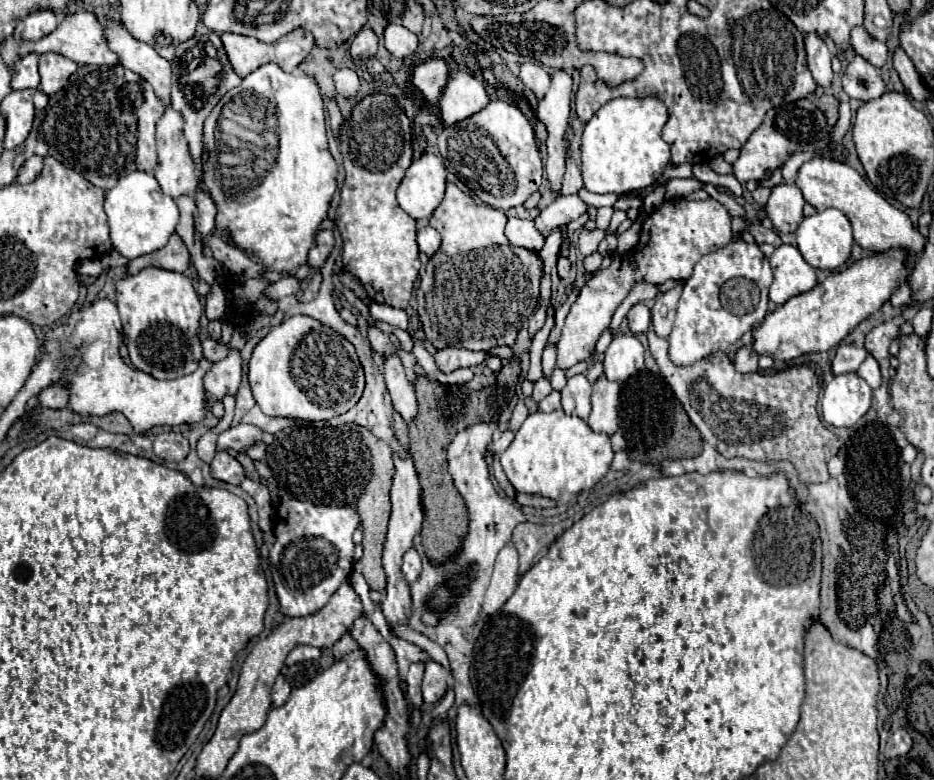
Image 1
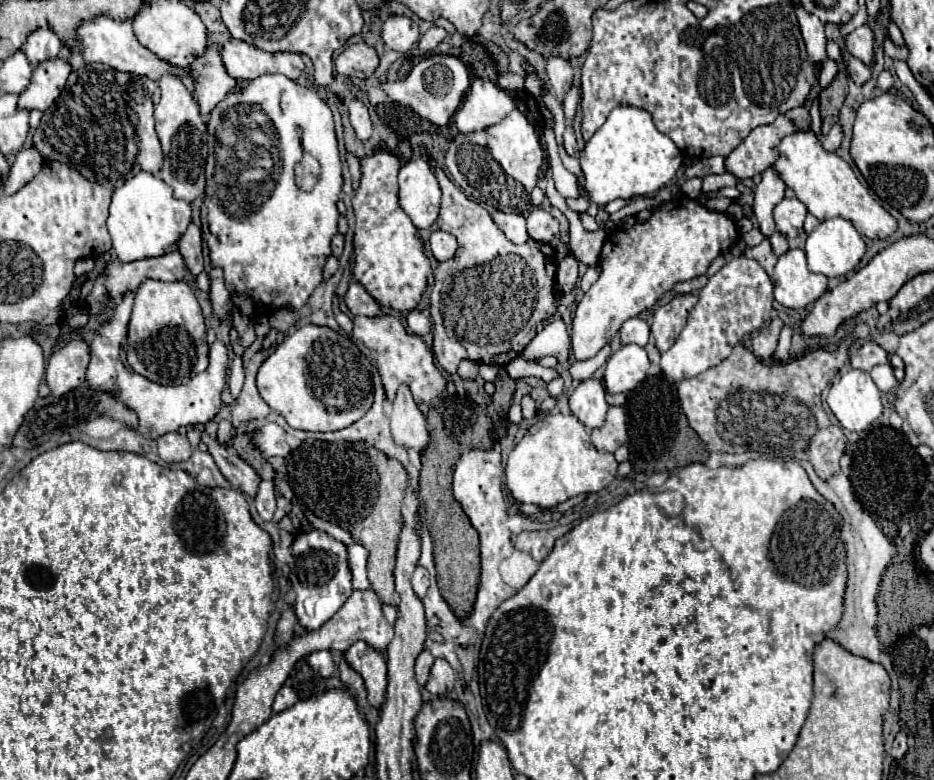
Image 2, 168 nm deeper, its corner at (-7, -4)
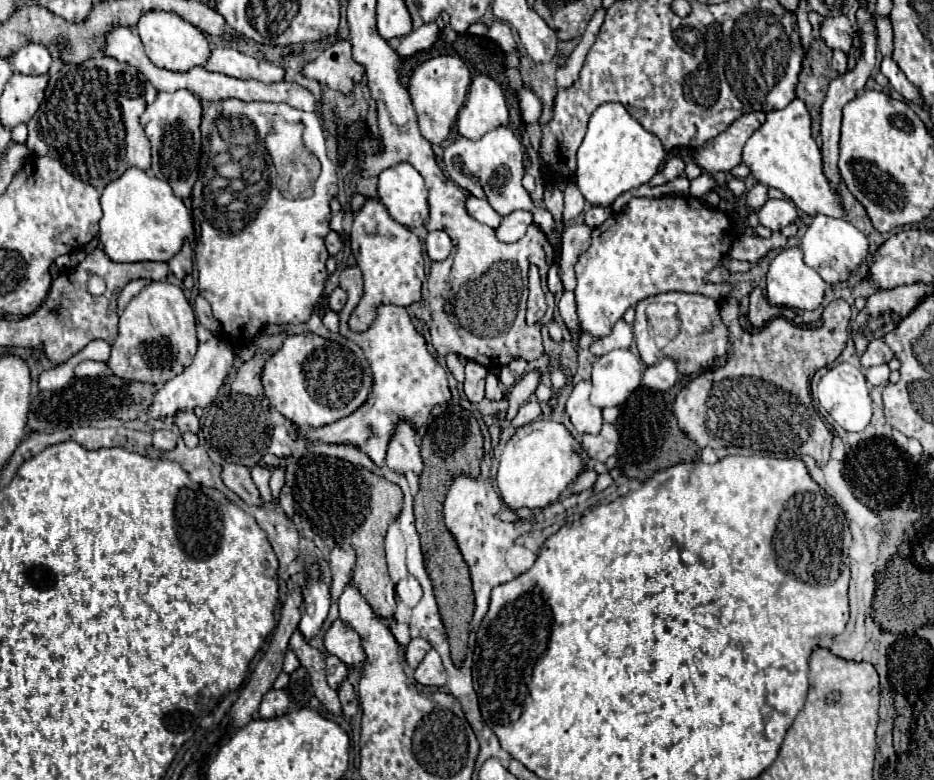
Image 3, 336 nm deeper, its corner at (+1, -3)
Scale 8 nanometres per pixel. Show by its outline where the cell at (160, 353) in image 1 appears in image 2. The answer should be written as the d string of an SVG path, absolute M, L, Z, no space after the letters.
M148 279L136 289L128 327L126 361L134 373L160 385L182 385L206 371L208 343L204 315L186 281L162 283Z

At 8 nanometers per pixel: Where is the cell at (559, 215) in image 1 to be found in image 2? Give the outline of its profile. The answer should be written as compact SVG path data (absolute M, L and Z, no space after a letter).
M536 207L526 217L526 229L528 229L528 235L540 243L550 243L552 247L556 247L560 241L558 221L548 211L544 211L540 207Z

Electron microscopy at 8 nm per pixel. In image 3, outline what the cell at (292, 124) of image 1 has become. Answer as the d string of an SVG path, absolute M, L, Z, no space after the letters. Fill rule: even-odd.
M236 98L218 100L212 102L202 116L202 152L208 158L208 166L192 190L192 216L200 224L200 238L196 242L194 257L198 268L200 296L210 302L214 316L222 322L226 338L234 344L238 344L240 338L248 342L266 324L306 322L312 310L318 306L318 300L324 292L324 280L328 278L328 252L324 248L324 238L330 232L328 202L332 196L336 196L338 190L336 166L328 158L326 138L318 114L274 102L242 102ZM278 112L286 118L300 118L300 122L304 124L304 146L322 164L314 194L306 200L288 200L280 194L276 186L276 170L272 164L272 156L264 146L264 140L272 132L272 116ZM226 166L238 166L240 172L236 172L234 176L242 178L244 184L228 184Z

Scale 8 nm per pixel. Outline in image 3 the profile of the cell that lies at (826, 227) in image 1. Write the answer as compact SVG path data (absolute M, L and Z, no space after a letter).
M814 216L812 224L806 228L800 244L804 252L804 264L814 268L824 282L836 284L850 276L850 272L866 258L868 254L868 240L866 236L854 228L850 222L842 218L828 218L828 216Z

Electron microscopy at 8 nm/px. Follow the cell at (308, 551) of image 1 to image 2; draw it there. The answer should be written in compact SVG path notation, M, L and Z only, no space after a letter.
M300 531L292 545L294 565L290 565L286 577L296 593L296 617L306 631L320 629L352 595L352 573L348 567L346 545L326 535L324 531Z

